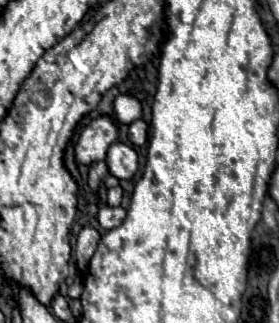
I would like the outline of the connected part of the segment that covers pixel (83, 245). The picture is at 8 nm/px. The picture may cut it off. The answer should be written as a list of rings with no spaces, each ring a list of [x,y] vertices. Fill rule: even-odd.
[[[82,228],[82,232],[78,234],[78,244],[76,244],[76,266],[80,272],[86,270],[90,258],[94,256],[94,250],[98,248],[98,242],[100,242],[100,232],[96,228]]]

